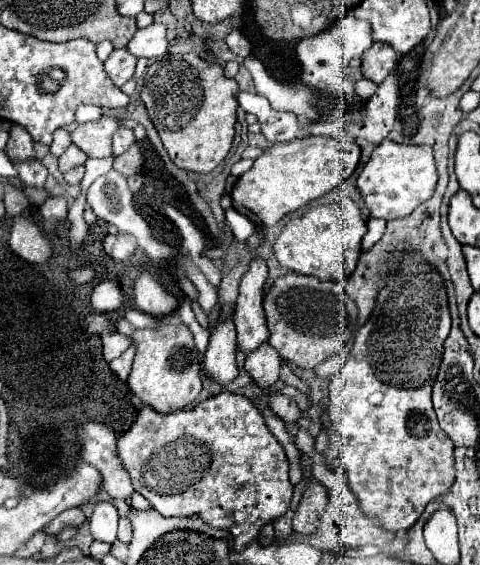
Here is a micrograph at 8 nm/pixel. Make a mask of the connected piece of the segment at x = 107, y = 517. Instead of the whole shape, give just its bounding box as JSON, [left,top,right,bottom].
[89,499,117,543]

